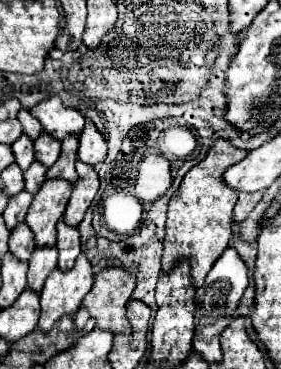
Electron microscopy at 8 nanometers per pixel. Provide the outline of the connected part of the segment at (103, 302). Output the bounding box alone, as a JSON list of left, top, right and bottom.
[75,269,135,335]

